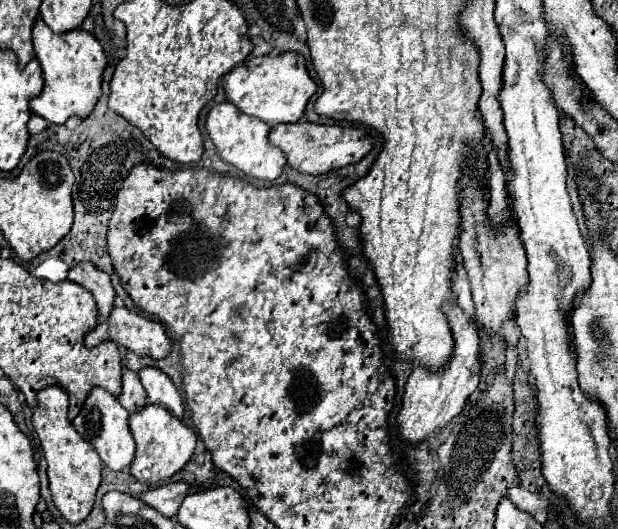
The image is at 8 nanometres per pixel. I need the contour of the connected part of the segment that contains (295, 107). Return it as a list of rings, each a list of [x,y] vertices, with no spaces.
[[[296,52],[248,58],[222,78],[222,86],[228,102],[238,106],[244,114],[260,118],[270,126],[278,122],[298,122],[310,96],[316,92],[316,84],[308,76],[304,56]]]

